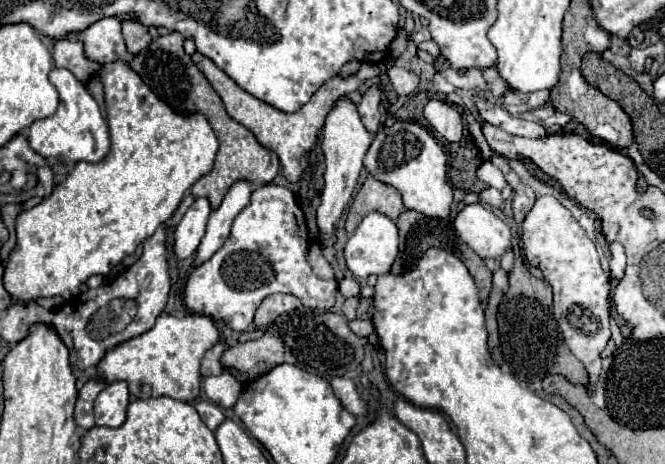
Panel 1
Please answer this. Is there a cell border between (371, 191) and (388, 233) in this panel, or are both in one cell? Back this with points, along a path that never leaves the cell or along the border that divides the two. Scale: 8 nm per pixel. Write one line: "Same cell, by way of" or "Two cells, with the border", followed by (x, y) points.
Two cells, with the border (349, 235), (352, 235), (358, 229), (360, 222), (370, 212), (381, 212), (396, 222)

